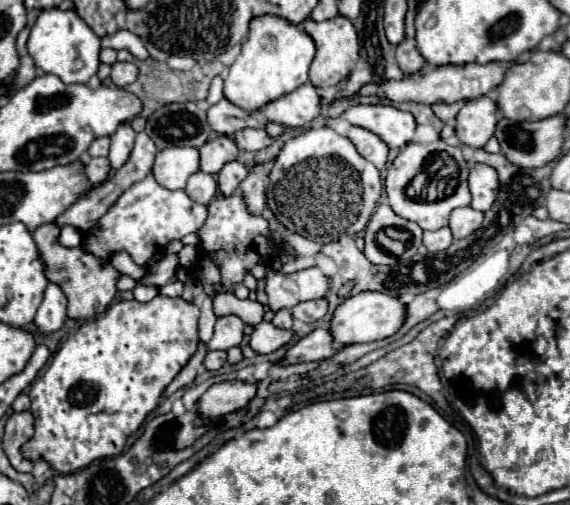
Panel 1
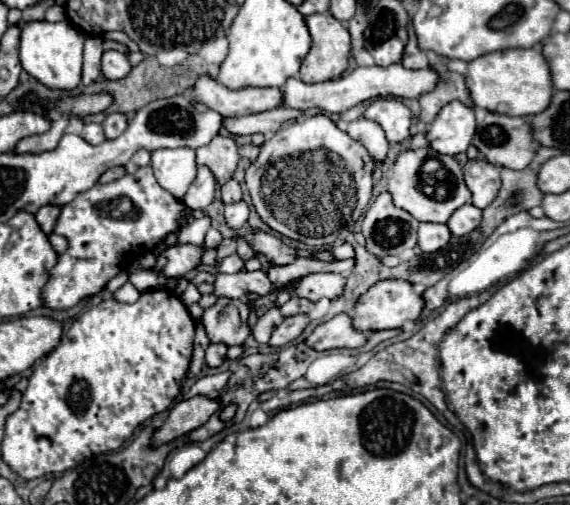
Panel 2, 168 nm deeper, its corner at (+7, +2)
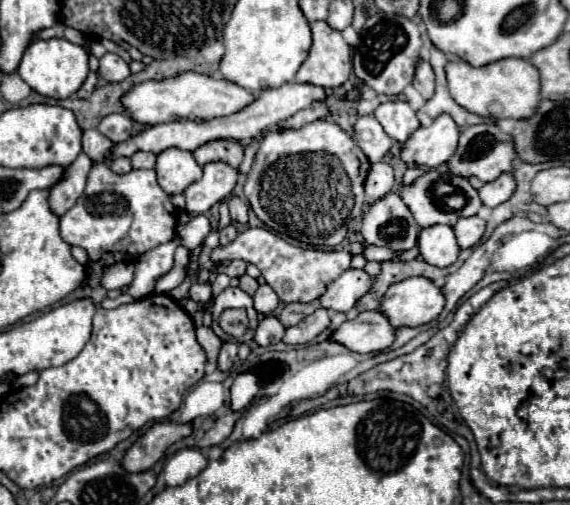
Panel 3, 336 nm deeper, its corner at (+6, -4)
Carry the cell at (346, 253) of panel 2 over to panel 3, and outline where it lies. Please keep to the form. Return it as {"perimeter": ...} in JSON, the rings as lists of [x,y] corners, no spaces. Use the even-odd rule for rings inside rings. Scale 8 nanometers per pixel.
{"perimeter":[[[368,247],[364,251],[366,259],[368,261],[390,261],[390,259],[396,259],[398,255],[402,255],[404,251],[390,251],[386,247]]]}

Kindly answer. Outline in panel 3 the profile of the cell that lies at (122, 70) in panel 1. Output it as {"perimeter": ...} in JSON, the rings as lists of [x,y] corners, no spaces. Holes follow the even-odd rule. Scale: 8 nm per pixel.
{"perimeter":[[[106,53],[102,59],[100,59],[100,69],[98,73],[110,81],[110,83],[118,83],[118,81],[124,81],[126,77],[130,77],[130,67],[128,63],[118,57],[116,53]]]}

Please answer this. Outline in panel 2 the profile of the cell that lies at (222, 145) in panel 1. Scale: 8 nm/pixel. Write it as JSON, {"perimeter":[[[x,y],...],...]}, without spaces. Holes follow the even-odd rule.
{"perimeter":[[[217,135],[209,145],[197,149],[197,165],[209,167],[219,183],[225,183],[233,175],[237,161],[239,153],[233,137]]]}

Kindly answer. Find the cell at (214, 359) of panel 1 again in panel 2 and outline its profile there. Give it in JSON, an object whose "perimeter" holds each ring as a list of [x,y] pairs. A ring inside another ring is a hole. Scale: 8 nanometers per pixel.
{"perimeter":[[[217,343],[217,345],[209,345],[209,349],[205,351],[205,361],[209,367],[219,367],[225,359],[225,353],[227,353],[227,345],[223,343]]]}

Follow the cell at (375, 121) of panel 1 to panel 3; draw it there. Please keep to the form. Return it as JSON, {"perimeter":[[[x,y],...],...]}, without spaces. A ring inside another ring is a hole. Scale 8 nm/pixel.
{"perimeter":[[[406,101],[382,103],[374,111],[374,117],[384,127],[384,131],[398,143],[404,143],[420,127],[416,111]]]}

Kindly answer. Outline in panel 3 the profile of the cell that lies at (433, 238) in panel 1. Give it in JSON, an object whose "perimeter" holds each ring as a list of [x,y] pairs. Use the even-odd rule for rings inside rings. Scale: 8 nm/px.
{"perimeter":[[[432,225],[420,233],[420,255],[426,263],[448,267],[458,259],[460,247],[450,225]]]}

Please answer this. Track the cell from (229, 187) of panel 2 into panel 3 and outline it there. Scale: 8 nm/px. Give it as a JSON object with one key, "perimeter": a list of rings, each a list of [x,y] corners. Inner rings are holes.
{"perimeter":[[[232,197],[228,203],[228,209],[230,209],[230,219],[234,225],[240,225],[240,227],[248,225],[248,205],[242,199]]]}

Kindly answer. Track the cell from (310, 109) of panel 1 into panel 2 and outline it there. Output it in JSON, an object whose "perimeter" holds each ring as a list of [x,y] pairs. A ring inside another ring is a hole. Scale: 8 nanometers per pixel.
{"perimeter":[[[199,77],[193,87],[195,101],[205,103],[209,109],[225,115],[225,117],[239,117],[251,113],[263,113],[269,109],[277,109],[283,105],[281,89],[257,89],[247,87],[239,91],[231,91],[215,79]]]}

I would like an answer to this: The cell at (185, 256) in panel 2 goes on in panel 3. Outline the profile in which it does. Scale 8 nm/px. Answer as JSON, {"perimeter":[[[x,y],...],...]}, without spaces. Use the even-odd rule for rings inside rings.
{"perimeter":[[[248,227],[244,229],[230,245],[216,247],[212,251],[212,261],[232,261],[242,259],[256,265],[262,271],[264,281],[276,291],[282,303],[312,303],[322,291],[326,291],[328,283],[338,279],[344,271],[350,269],[352,253],[346,249],[338,251],[318,251],[318,249],[302,249],[298,245],[286,243],[282,237],[274,235],[268,229]]]}

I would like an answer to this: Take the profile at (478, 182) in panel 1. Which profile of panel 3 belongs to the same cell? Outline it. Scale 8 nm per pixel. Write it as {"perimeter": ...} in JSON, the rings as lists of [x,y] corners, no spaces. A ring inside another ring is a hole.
{"perimeter":[[[502,173],[496,181],[484,183],[484,187],[478,193],[486,207],[496,207],[496,205],[508,201],[512,197],[514,189],[516,189],[516,183],[514,183],[512,173]]]}

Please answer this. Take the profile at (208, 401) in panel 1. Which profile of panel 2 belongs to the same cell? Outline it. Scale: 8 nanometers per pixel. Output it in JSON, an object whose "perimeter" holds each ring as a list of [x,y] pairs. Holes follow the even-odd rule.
{"perimeter":[[[195,395],[191,399],[179,401],[171,409],[167,421],[153,435],[153,445],[169,443],[169,441],[201,427],[203,423],[207,423],[207,419],[215,411],[219,411],[219,407],[221,407],[221,401],[217,397],[205,397],[205,395]]]}

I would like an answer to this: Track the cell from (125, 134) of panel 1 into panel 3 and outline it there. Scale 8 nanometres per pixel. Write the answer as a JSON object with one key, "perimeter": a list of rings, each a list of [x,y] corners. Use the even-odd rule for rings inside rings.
{"perimeter":[[[122,113],[106,115],[100,121],[98,131],[102,135],[106,135],[114,143],[122,143],[122,141],[126,141],[126,139],[132,137],[132,119],[128,115],[122,115]]]}

